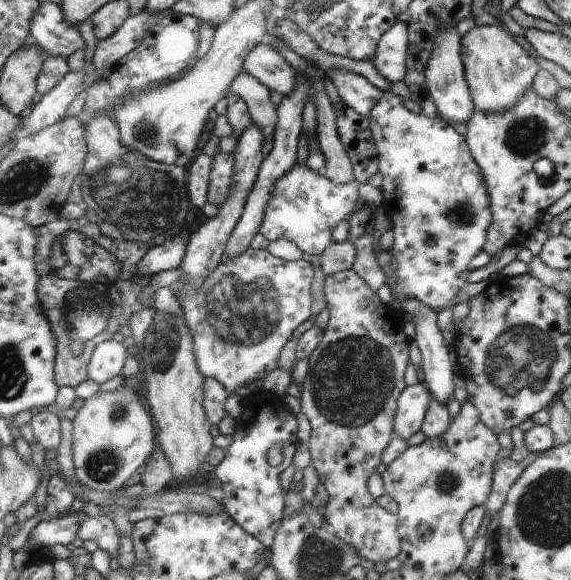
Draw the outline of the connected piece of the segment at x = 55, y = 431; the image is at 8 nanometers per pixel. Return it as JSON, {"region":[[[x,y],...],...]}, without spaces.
{"region":[[[56,411],[34,412],[31,427],[36,440],[46,451],[57,451],[62,445],[62,421]]]}

